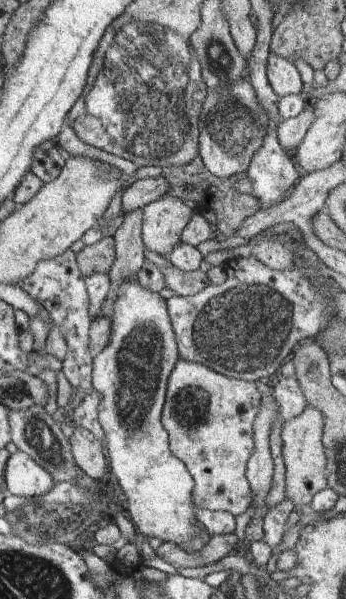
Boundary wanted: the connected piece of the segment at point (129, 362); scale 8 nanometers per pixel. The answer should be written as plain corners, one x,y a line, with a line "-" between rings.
137,274
131,276
128,280
120,283
117,286
116,298
113,299
113,313
109,319
112,321
112,331
110,339
107,345
96,355
93,355
92,359
92,387
93,391
98,393
100,397
98,403
98,420
106,433
106,445
105,452
108,456
108,467
110,486
112,490
123,493
128,498
126,515
134,524
137,532
141,536
147,535
148,537
157,537
163,542
171,542
177,544
180,548
189,552
189,549
185,549
184,546
191,544
202,531
201,523
195,518
195,505
193,503
193,488
195,485
193,476
189,473
186,465
170,450
170,441
168,440
168,433
165,426
162,425
162,407
164,406
164,399
166,398
166,388
168,385
168,377
175,367
175,364
179,361
180,355
178,352
178,345
174,329
172,328
172,321
170,320
166,299
161,297
159,292
145,289
137,279

